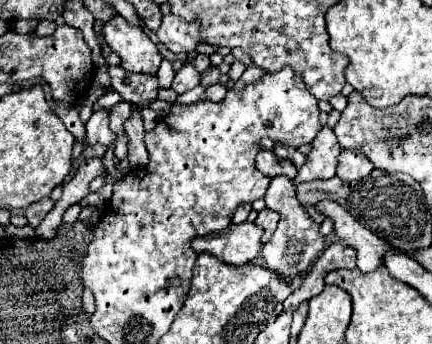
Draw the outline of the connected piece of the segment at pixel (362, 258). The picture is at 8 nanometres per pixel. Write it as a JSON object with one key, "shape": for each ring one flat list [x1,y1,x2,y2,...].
{"shape":[[321,200,315,204,317,212,325,218,333,220,337,238,357,250,357,268,361,272,373,272,381,262,383,254,387,252,389,244,383,242,377,234,373,234,369,228,361,226,345,206,333,202,333,200]]}

